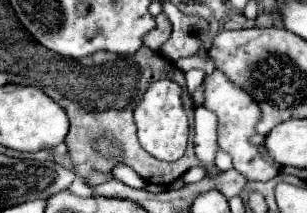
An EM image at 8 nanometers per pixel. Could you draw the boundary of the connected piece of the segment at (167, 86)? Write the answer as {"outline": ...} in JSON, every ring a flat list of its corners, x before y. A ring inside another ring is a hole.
{"outline":[[157,81,151,83,149,89,145,91,143,99,133,111,135,125,137,125,137,135,141,141,141,147,151,153,153,157,161,161,175,161,185,153,187,147,187,115,183,111,183,101,181,101,181,87,175,81]]}

